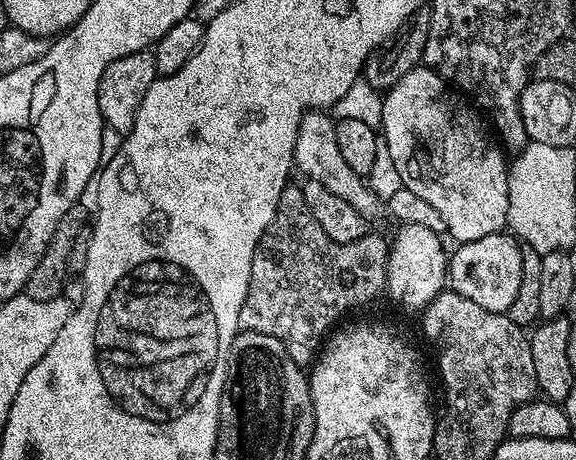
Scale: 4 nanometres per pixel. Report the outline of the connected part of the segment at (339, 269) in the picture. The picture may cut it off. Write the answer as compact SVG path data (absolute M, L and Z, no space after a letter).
M286 185L279 197L275 217L263 233L251 261L251 277L247 285L247 297L243 309L239 309L241 327L255 333L267 333L279 340L296 363L309 365L314 362L323 340L338 322L344 311L369 303L377 294L385 291L389 243L381 235L366 233L359 241L336 243L323 233L319 221L307 209L301 187Z

